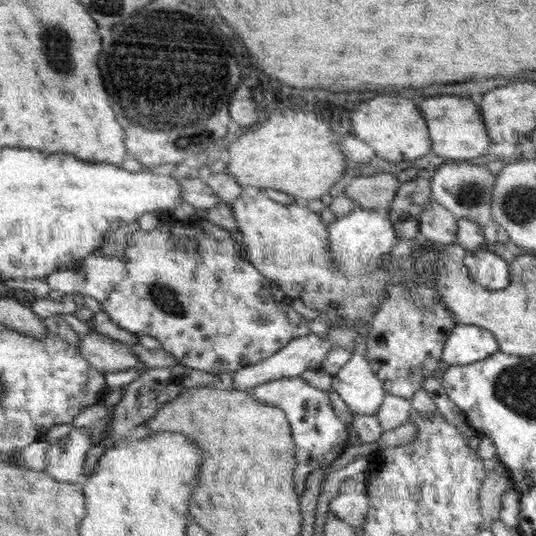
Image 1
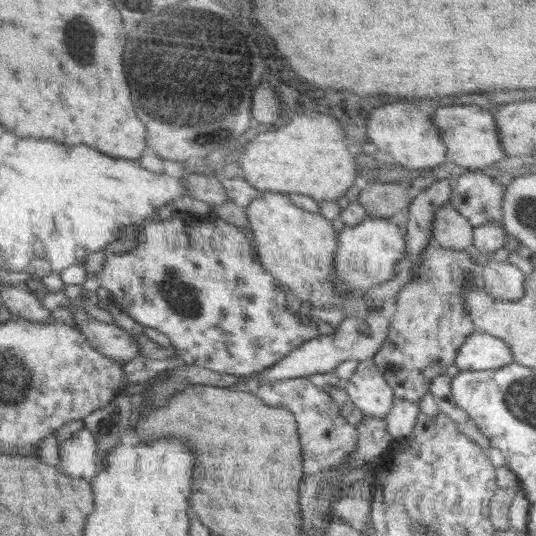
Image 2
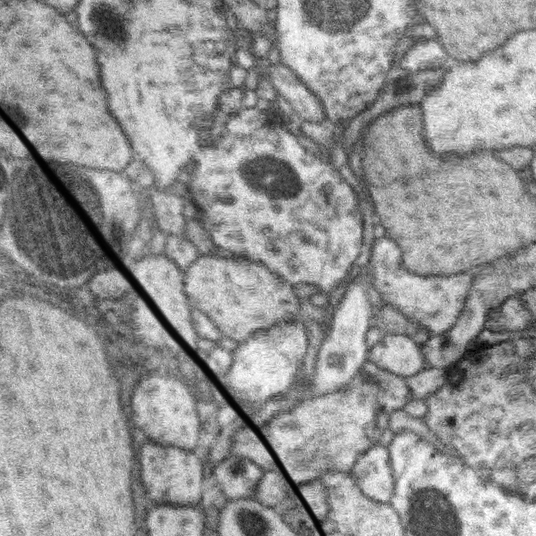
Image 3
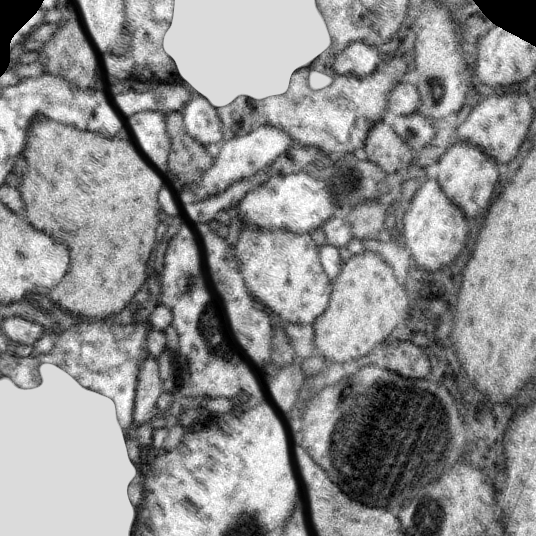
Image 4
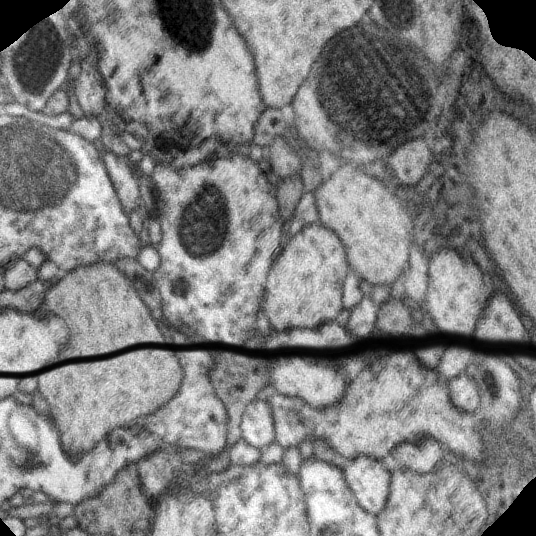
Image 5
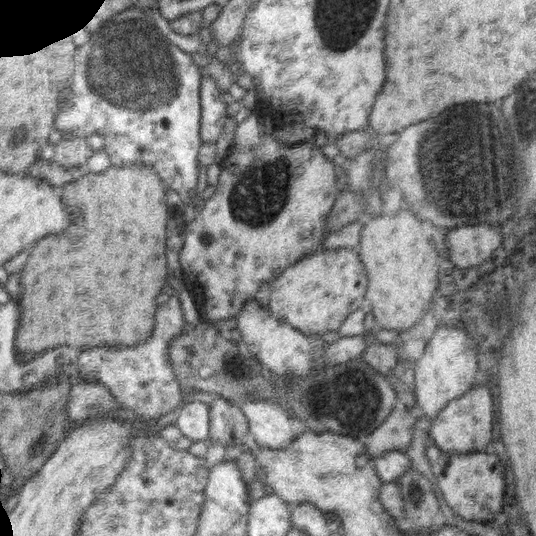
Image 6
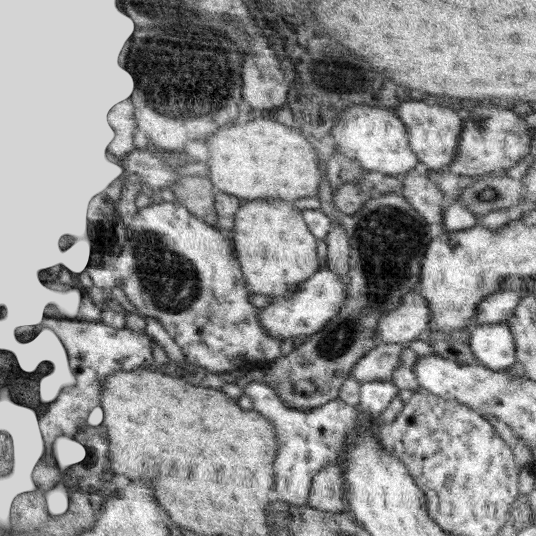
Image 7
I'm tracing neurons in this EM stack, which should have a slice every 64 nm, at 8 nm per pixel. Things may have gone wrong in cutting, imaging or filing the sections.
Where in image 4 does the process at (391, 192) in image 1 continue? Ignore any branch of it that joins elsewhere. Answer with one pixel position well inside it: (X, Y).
(366, 219)

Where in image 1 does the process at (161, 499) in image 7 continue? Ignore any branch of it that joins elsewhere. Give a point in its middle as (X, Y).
(248, 501)

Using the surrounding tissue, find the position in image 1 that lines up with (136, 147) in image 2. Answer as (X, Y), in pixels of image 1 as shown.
(116, 151)

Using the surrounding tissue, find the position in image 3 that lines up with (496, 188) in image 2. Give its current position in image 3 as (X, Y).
(228, 501)

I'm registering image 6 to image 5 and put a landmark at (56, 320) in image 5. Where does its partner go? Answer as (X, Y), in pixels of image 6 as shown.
(81, 209)

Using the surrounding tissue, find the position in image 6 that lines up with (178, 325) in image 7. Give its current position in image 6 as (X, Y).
(219, 213)

